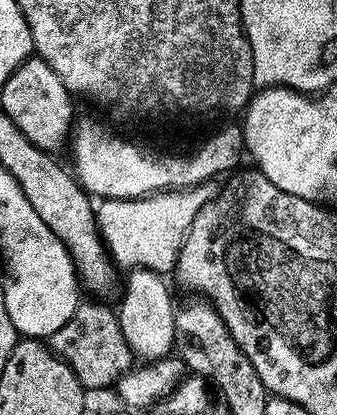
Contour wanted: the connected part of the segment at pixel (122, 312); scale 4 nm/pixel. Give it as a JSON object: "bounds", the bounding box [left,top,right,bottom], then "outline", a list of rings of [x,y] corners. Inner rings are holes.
{"bounds":[117,268,177,362],"outline":[[[133,268],[126,273],[123,301],[117,304],[117,315],[125,342],[129,342],[131,355],[150,362],[168,355],[175,347],[175,314],[177,304],[171,301],[171,292],[160,273],[148,268]]]}

